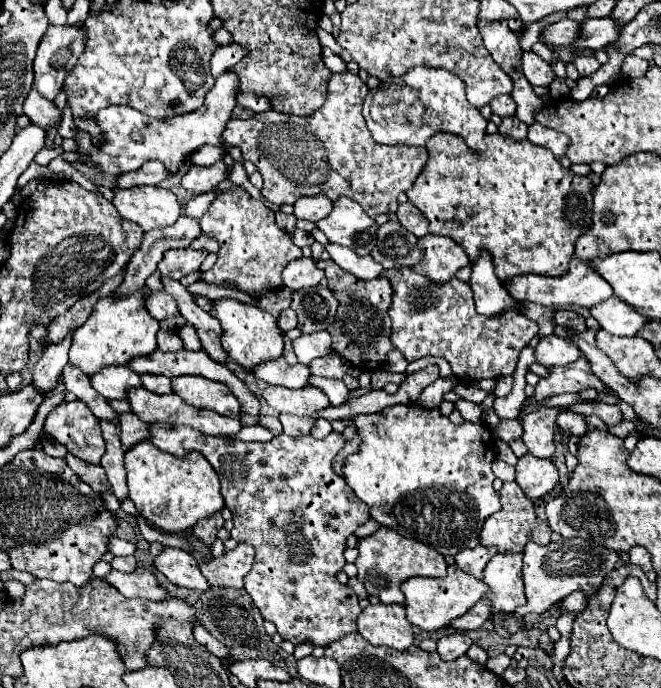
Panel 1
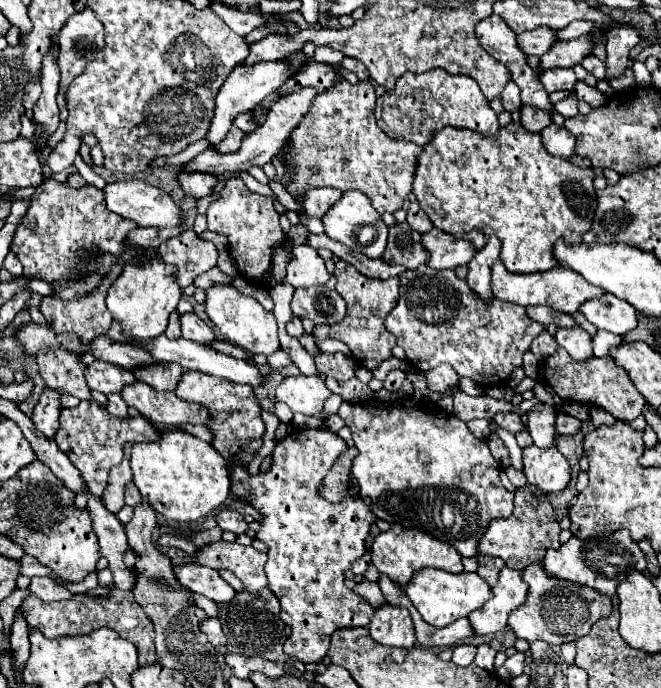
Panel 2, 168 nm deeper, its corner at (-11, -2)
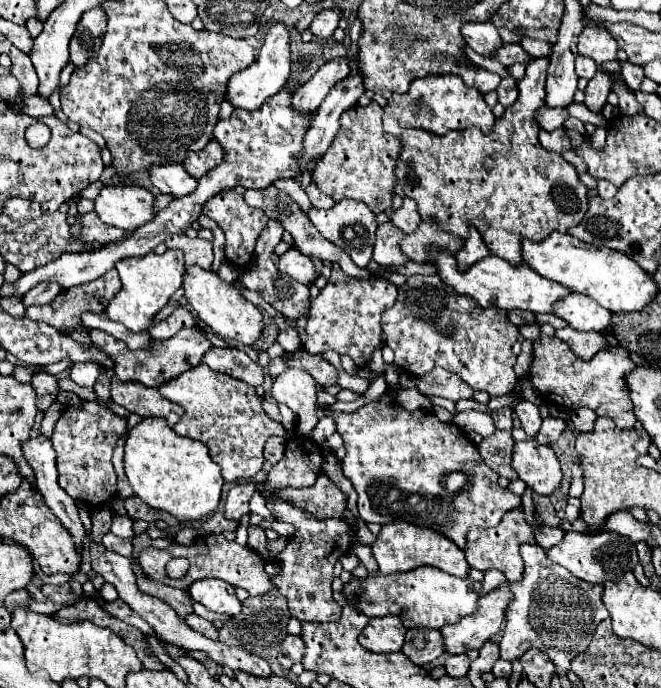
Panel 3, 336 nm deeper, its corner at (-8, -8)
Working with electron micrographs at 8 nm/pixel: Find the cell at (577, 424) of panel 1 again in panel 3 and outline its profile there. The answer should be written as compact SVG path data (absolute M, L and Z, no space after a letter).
M549 416L549 418L543 420L543 426L537 434L537 442L539 444L553 444L555 440L559 440L559 436L563 434L565 428L567 428L567 422L563 418Z

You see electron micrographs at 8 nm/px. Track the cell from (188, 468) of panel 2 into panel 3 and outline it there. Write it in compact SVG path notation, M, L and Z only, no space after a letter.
M143 418L129 430L123 460L133 492L151 508L175 516L179 524L207 518L215 512L221 500L225 480L219 466L213 462L209 448L199 440L177 436L161 418Z

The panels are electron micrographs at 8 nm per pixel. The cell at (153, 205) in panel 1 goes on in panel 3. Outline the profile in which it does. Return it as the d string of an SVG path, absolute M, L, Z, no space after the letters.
M103 186L95 198L97 216L125 232L133 232L151 222L155 214L155 196L141 186Z

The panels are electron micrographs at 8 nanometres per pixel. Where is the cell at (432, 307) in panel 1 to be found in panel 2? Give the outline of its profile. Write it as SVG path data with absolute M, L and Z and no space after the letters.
M426 264L400 274L400 298L392 312L386 316L384 324L386 330L396 336L396 344L404 348L408 362L416 370L426 372L442 362L448 362L458 372L458 376L472 378L482 388L504 384L512 370L522 366L522 356L530 348L530 342L544 330L542 324L526 316L522 306L502 300L484 304L476 292L468 290L466 280L460 280L454 270L434 270Z

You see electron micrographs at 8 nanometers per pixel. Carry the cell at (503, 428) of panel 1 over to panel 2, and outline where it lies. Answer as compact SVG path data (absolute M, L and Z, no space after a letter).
M500 412L500 414L494 416L494 422L496 422L498 426L506 428L506 430L512 432L512 434L518 434L520 430L524 430L522 420L520 420L520 414L516 414L516 412L506 412L506 414Z

